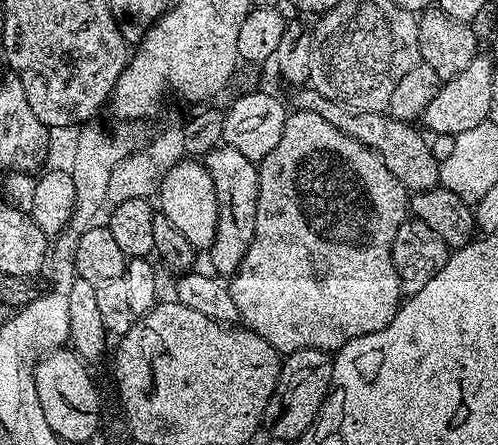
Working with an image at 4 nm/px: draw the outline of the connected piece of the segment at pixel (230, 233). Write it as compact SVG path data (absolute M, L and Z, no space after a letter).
M224 145L210 151L203 159L207 173L215 185L215 197L219 205L219 221L215 229L215 241L207 248L212 270L221 277L236 275L251 241L255 237L255 215L259 205L258 164L253 163L239 149Z

